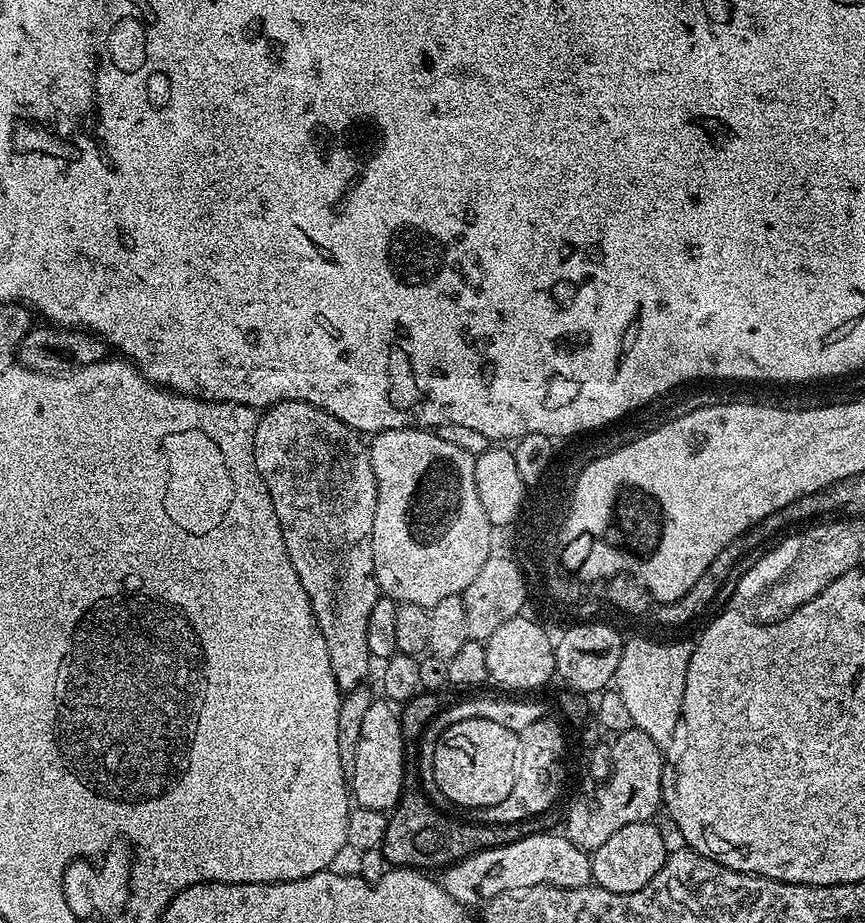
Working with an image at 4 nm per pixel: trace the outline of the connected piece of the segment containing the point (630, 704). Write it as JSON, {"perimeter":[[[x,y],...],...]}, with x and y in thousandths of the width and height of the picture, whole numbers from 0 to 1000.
{"perimeter":[[[798,692],[783,698],[762,698],[758,693],[729,693],[723,697],[719,713],[710,738],[710,749],[719,752],[719,761],[728,769],[732,785],[742,790],[761,807],[771,807],[777,796],[783,796],[788,784],[786,770],[793,748],[793,726],[802,698]]]}

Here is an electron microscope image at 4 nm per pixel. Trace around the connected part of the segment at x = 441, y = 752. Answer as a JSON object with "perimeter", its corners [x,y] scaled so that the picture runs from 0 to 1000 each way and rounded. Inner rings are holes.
{"perimeter":[[[539,778],[534,782],[525,782],[509,800],[502,811],[502,845],[519,872],[528,871],[532,875],[547,878],[571,873],[580,869],[594,852],[594,833],[599,818],[599,796],[585,787],[576,787],[576,782],[566,782],[562,778]]]}

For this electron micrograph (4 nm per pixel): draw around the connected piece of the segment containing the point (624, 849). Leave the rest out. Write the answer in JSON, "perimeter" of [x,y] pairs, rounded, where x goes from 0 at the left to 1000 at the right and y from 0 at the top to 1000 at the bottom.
{"perimeter":[[[747,888],[728,891],[728,895],[719,895],[719,899],[705,904],[696,917],[688,919],[683,924],[684,958],[710,969],[728,969],[733,964],[742,964],[742,960],[747,960],[747,956],[751,956],[751,951],[765,943],[775,922],[775,915],[756,894]]]}

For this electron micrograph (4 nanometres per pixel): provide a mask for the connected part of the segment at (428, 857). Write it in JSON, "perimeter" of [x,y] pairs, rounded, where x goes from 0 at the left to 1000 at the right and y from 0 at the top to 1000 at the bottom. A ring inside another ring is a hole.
{"perimeter":[[[476,830],[467,834],[467,857],[462,860],[462,868],[457,875],[447,881],[449,894],[442,915],[442,924],[450,932],[450,937],[465,940],[512,941],[519,936],[527,936],[531,932],[547,927],[549,923],[560,923],[564,919],[575,919],[582,914],[593,914],[606,906],[617,906],[622,901],[642,898],[649,892],[650,884],[643,878],[612,883],[609,886],[598,887],[592,893],[555,893],[541,891],[535,893],[518,880],[505,875],[491,862],[486,850],[482,833]]]}

